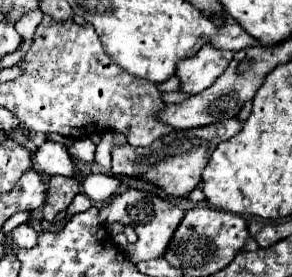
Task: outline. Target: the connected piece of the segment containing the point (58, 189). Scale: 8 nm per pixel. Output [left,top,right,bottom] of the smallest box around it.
[43,168,81,222]

